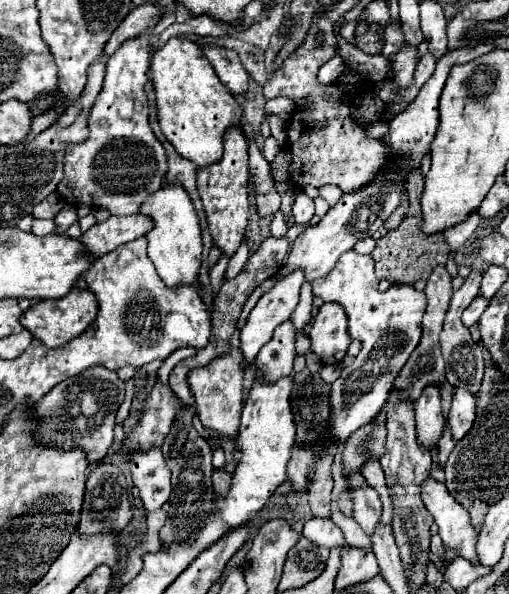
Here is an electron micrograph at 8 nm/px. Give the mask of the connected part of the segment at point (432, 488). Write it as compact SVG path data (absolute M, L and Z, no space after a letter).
M429 480L423 486L423 502L439 526L439 536L445 550L457 552L457 556L469 560L473 566L481 566L477 556L477 530L471 524L469 512L455 502L445 484Z

